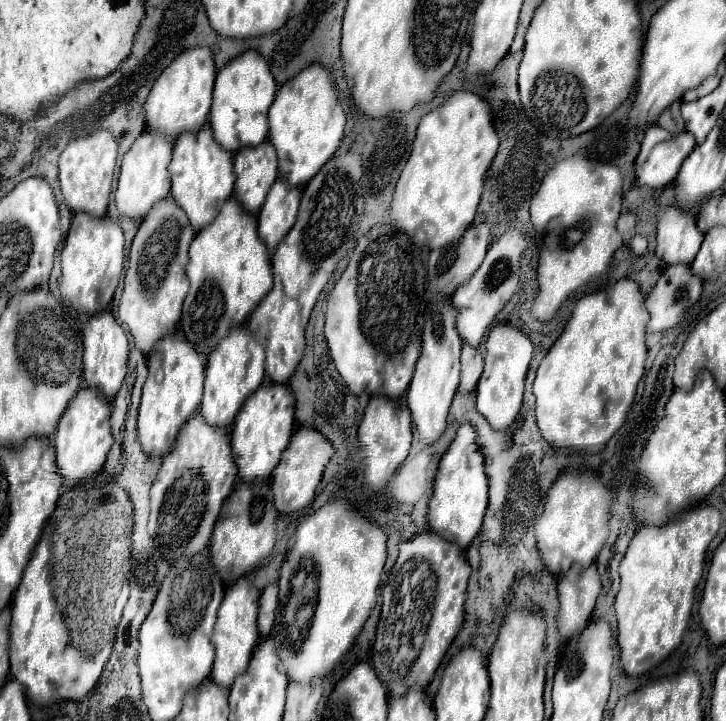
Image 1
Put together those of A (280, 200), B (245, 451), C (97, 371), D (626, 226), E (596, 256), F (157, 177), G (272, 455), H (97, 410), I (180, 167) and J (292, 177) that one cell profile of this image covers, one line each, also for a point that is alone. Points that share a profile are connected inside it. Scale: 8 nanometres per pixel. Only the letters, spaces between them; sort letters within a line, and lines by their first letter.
A
B G
C
D
E
F
H
I
J

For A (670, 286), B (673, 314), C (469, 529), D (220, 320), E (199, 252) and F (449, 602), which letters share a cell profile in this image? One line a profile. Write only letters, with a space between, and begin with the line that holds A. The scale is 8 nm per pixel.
A B
C
D E
F

